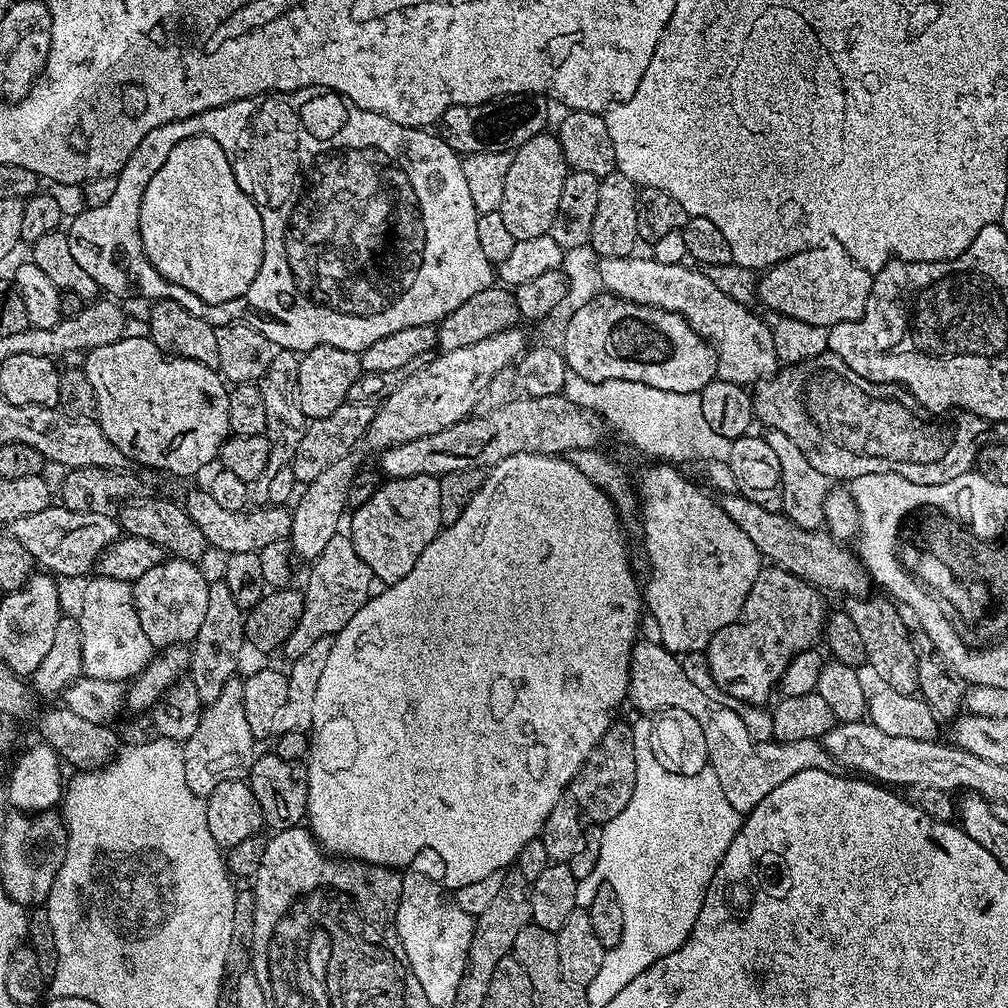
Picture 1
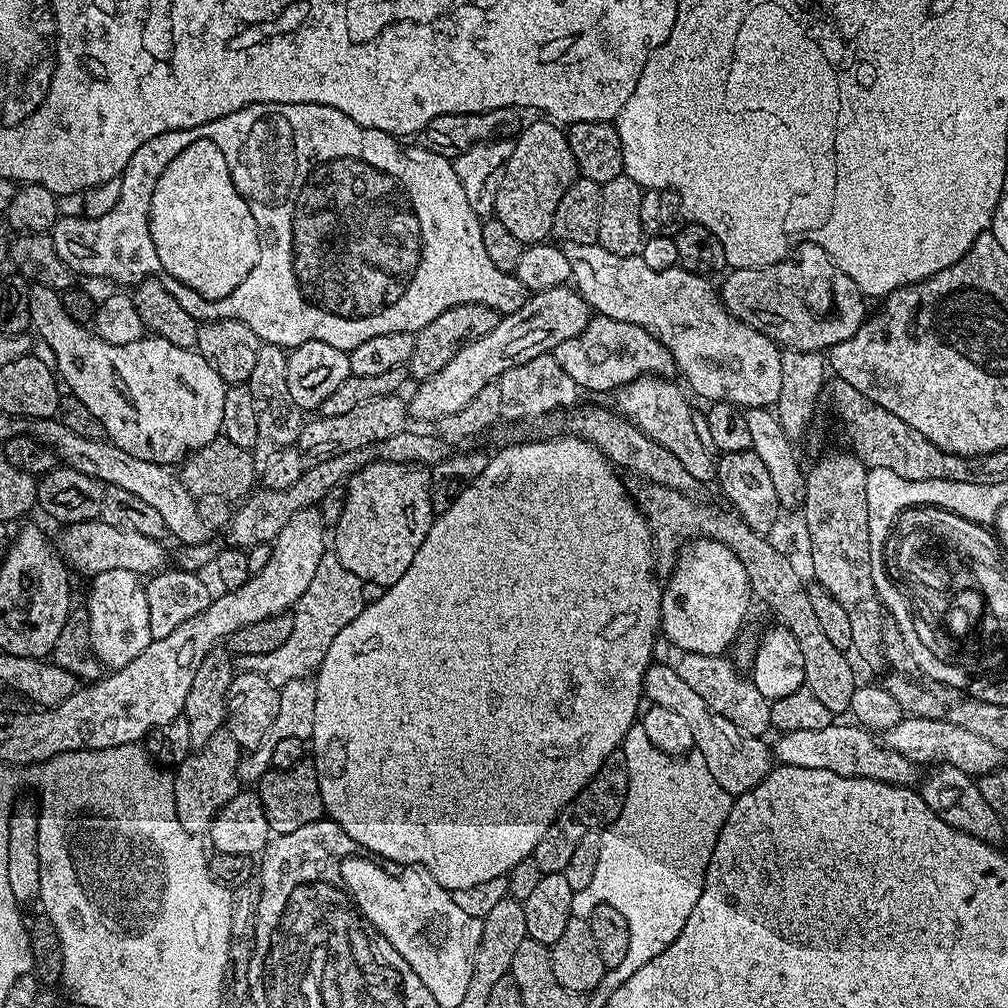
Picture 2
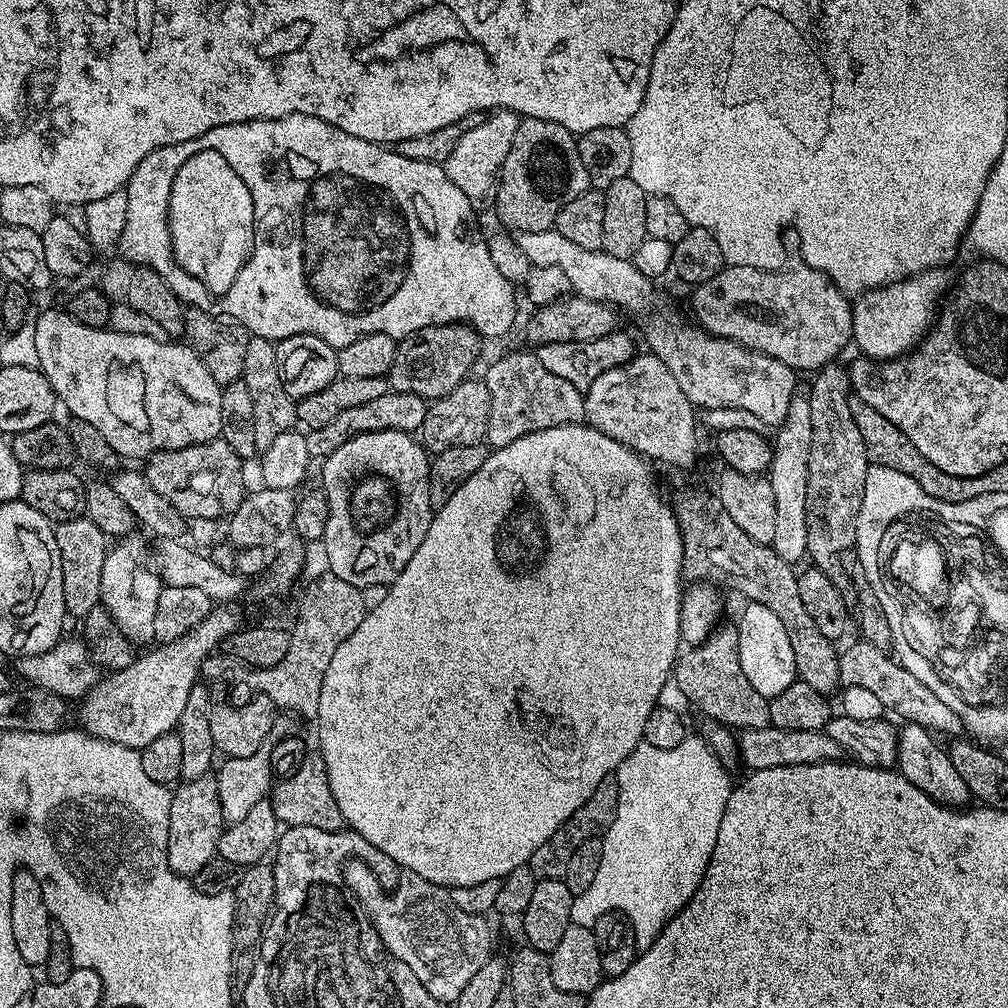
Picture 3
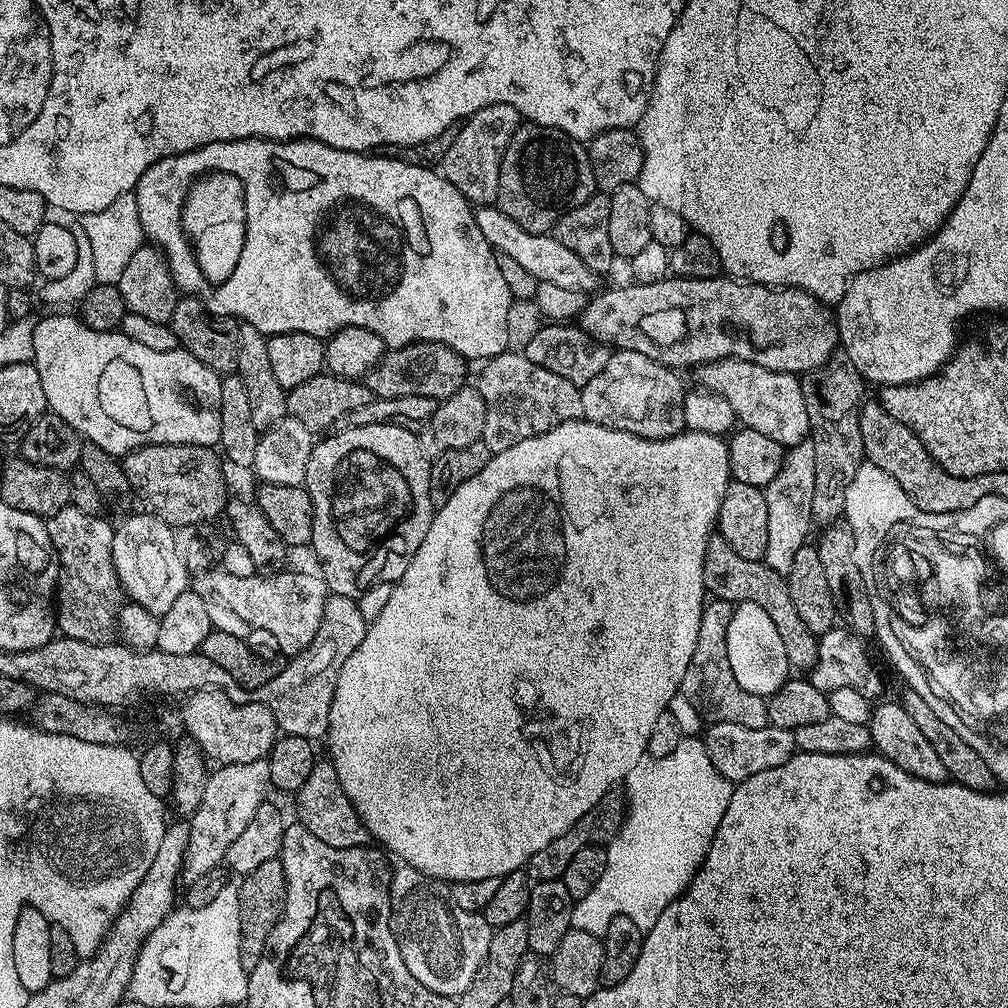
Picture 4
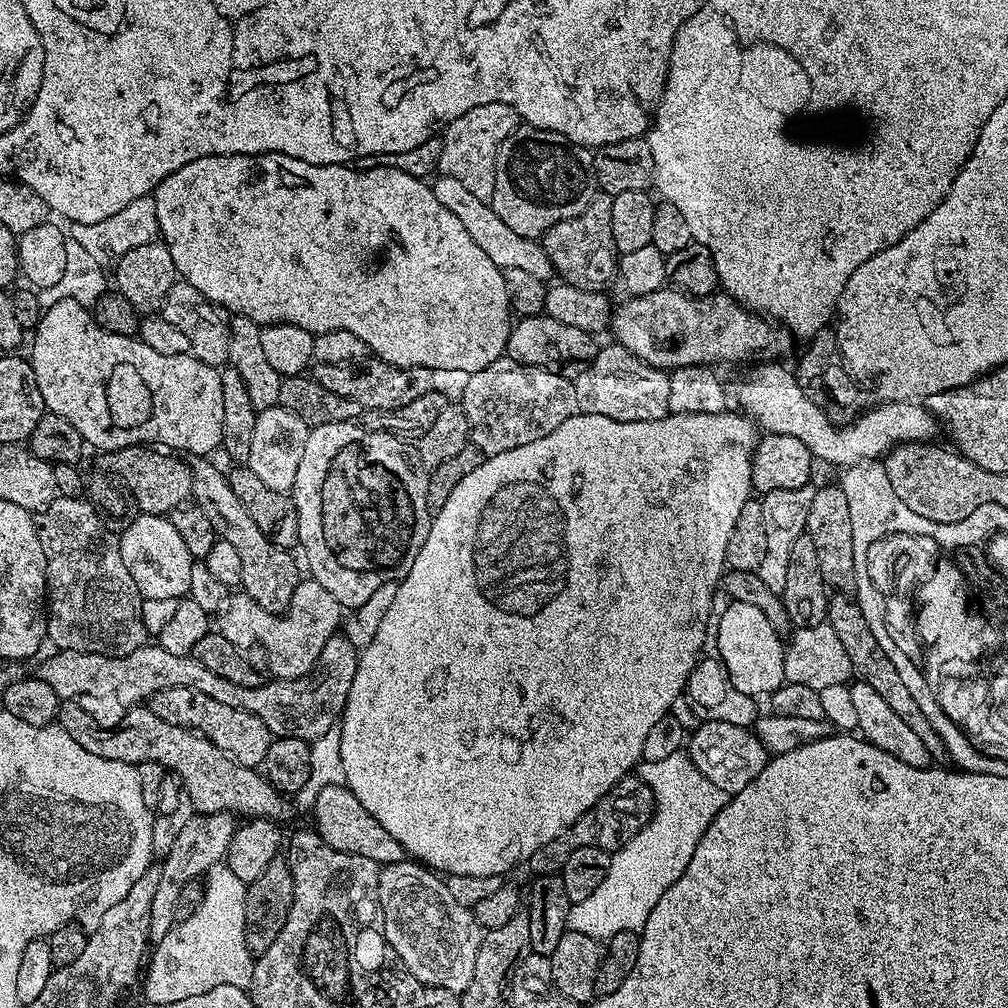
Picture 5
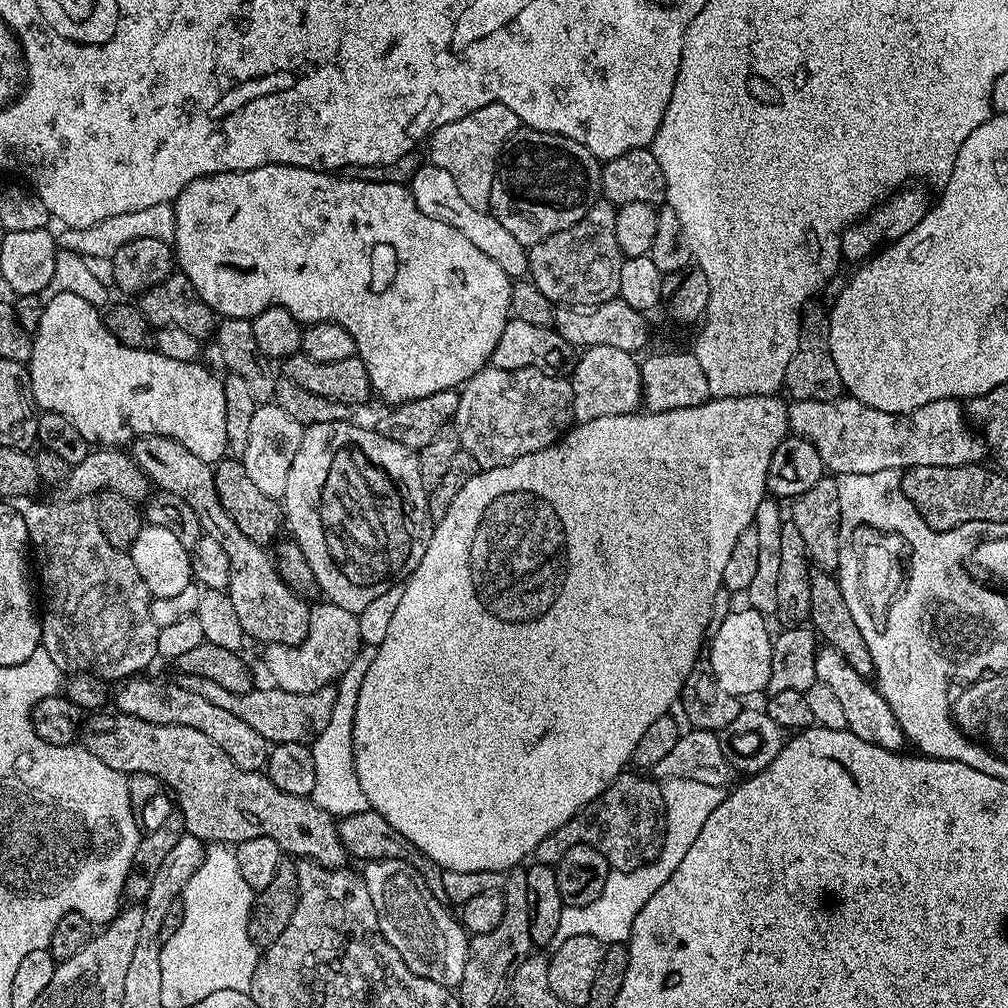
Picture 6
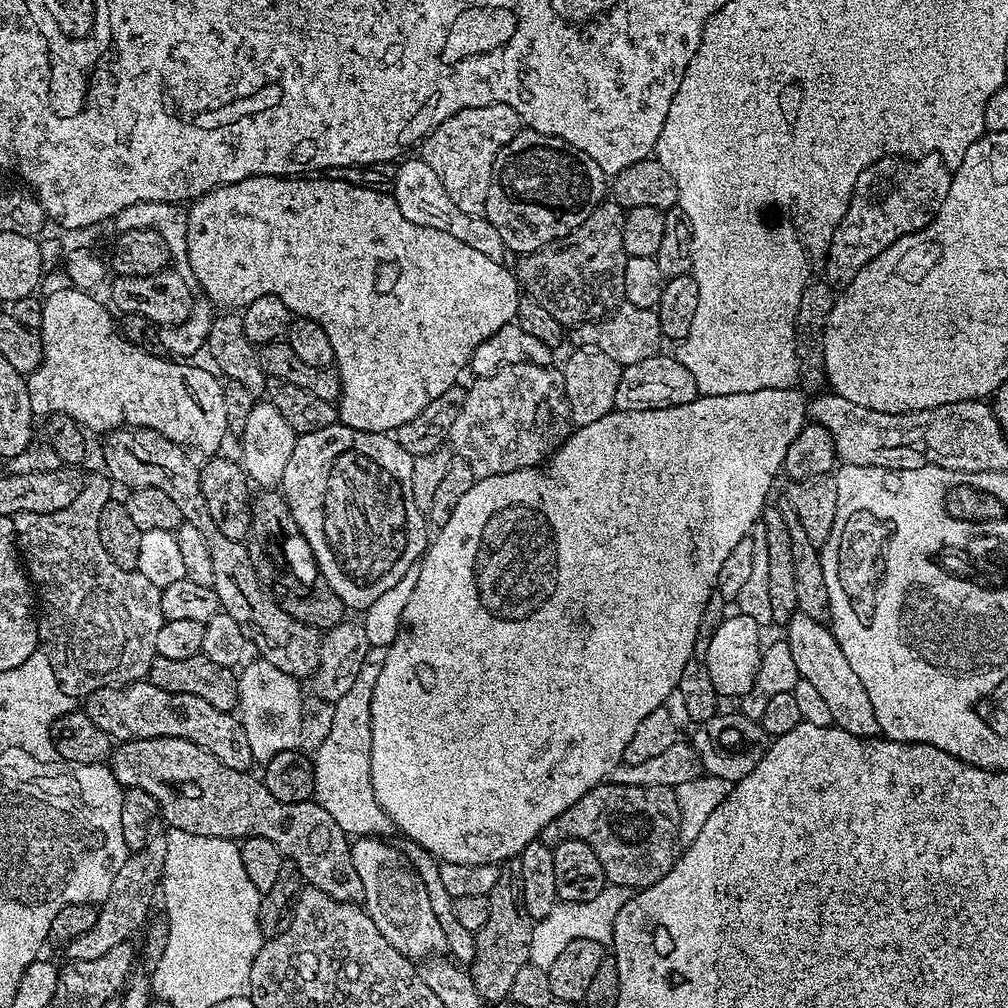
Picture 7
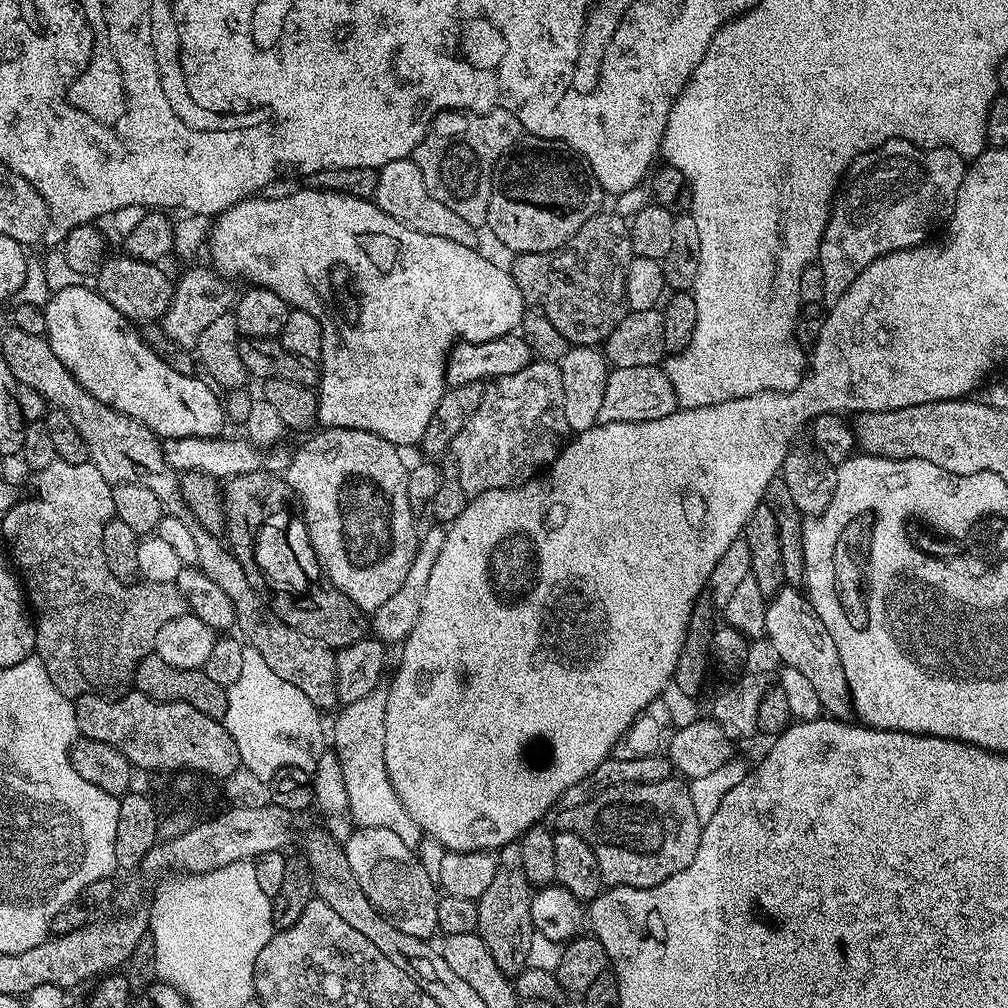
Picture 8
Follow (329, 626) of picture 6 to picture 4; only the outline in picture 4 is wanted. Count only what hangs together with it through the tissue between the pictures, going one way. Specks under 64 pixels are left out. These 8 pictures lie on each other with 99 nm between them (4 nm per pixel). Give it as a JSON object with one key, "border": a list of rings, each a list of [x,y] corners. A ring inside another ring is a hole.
{"border":[[[222,570],[195,573],[190,588],[206,602],[210,622],[217,632],[241,638],[251,637],[251,632],[265,632],[285,652],[285,657],[296,656],[314,640],[322,620],[324,606],[329,598],[324,577],[312,572],[257,574],[250,578],[237,578]]]}

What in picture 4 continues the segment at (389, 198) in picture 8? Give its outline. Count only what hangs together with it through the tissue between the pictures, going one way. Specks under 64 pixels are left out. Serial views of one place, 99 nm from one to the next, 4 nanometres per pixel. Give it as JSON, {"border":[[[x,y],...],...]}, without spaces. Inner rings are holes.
{"border":[[[480,206],[475,209],[478,230],[482,230],[482,238],[490,242],[490,246],[499,255],[506,258],[514,258],[514,262],[520,263],[530,274],[534,274],[537,282],[554,282],[554,286],[563,286],[565,290],[578,290],[585,294],[592,294],[597,291],[598,273],[578,254],[566,250],[562,242],[556,240],[552,234],[537,234],[522,230],[514,218],[510,218],[498,206]]]}

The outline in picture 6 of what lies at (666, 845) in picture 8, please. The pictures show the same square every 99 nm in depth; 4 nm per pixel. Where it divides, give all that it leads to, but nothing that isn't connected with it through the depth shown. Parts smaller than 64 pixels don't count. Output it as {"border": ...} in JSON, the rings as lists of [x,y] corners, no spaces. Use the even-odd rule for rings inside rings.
{"border":[[[625,770],[594,802],[574,814],[566,826],[550,834],[550,838],[542,838],[536,847],[534,860],[538,864],[554,866],[564,857],[566,850],[585,844],[606,858],[609,869],[629,872],[632,868],[648,863],[659,852],[664,842],[665,822],[666,806],[660,784],[647,775]]]}

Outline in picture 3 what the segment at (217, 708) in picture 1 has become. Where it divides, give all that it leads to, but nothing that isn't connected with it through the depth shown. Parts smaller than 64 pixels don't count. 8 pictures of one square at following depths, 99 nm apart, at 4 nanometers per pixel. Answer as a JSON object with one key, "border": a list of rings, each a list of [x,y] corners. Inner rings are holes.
{"border":[[[207,775],[197,780],[184,780],[172,792],[170,802],[168,865],[173,872],[185,878],[195,877],[196,872],[202,870],[202,866],[206,866],[206,862],[216,856],[216,843],[225,827],[226,821],[221,812],[219,788],[215,779]]]}

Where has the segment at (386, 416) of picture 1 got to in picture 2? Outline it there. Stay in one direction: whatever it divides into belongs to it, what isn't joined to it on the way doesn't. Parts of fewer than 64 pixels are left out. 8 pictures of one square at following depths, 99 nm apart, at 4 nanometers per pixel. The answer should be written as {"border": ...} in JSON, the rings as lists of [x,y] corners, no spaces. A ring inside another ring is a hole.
{"border":[[[572,286],[551,288],[529,295],[521,308],[501,315],[498,326],[494,326],[490,334],[458,350],[458,354],[454,354],[454,358],[450,358],[450,362],[446,362],[446,366],[438,370],[438,374],[415,385],[416,393],[408,400],[411,419],[439,422],[456,415],[472,401],[478,390],[499,381],[500,376],[506,374],[506,370],[522,366],[522,362],[530,362],[530,358],[555,353],[556,348],[562,346],[562,342],[578,338],[578,334],[586,330],[593,315],[593,309],[588,307],[583,296]]]}

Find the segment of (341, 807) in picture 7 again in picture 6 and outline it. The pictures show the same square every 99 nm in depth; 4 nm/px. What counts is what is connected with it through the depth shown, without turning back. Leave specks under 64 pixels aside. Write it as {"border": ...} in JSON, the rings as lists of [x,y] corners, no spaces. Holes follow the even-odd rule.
{"border":[[[363,643],[354,661],[346,668],[335,685],[335,702],[333,713],[326,722],[326,727],[311,743],[314,754],[314,790],[311,799],[320,809],[326,810],[334,818],[343,818],[354,813],[367,811],[368,799],[358,783],[357,772],[353,766],[353,724],[354,713],[358,704],[358,693],[362,681],[370,670],[371,663],[377,657],[378,646]]]}

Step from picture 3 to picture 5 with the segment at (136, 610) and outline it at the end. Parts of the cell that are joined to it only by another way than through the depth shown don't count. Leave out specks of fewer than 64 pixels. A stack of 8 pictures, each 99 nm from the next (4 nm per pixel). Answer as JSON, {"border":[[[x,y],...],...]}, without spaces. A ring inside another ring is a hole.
{"border":[[[137,514],[134,522],[130,522],[130,526],[126,526],[126,530],[119,533],[118,539],[122,562],[126,562],[126,570],[130,570],[130,578],[134,578],[143,599],[180,600],[188,596],[190,570],[194,561],[190,550],[186,550],[186,542],[182,542],[182,537],[178,535],[178,530],[174,530],[168,516]]]}

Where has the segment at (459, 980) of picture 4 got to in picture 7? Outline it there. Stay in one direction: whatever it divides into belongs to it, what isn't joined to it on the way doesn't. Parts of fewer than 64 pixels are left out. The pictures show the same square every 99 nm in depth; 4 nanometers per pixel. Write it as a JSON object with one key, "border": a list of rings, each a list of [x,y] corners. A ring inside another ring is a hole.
{"border":[[[367,835],[353,839],[351,846],[354,870],[358,870],[358,878],[362,878],[363,907],[374,926],[378,926],[382,938],[386,938],[386,942],[390,942],[394,950],[413,962],[443,953],[444,935],[442,926],[438,926],[434,909],[430,906],[430,894],[426,894],[422,878],[418,878],[416,869],[396,849],[395,843]]]}

